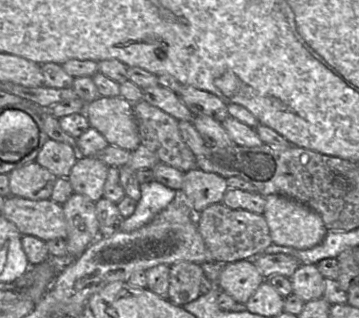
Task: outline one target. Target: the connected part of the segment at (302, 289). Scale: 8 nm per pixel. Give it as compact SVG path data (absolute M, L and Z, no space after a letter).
M301 264L290 280L293 293L304 302L324 296L325 278L315 264Z

